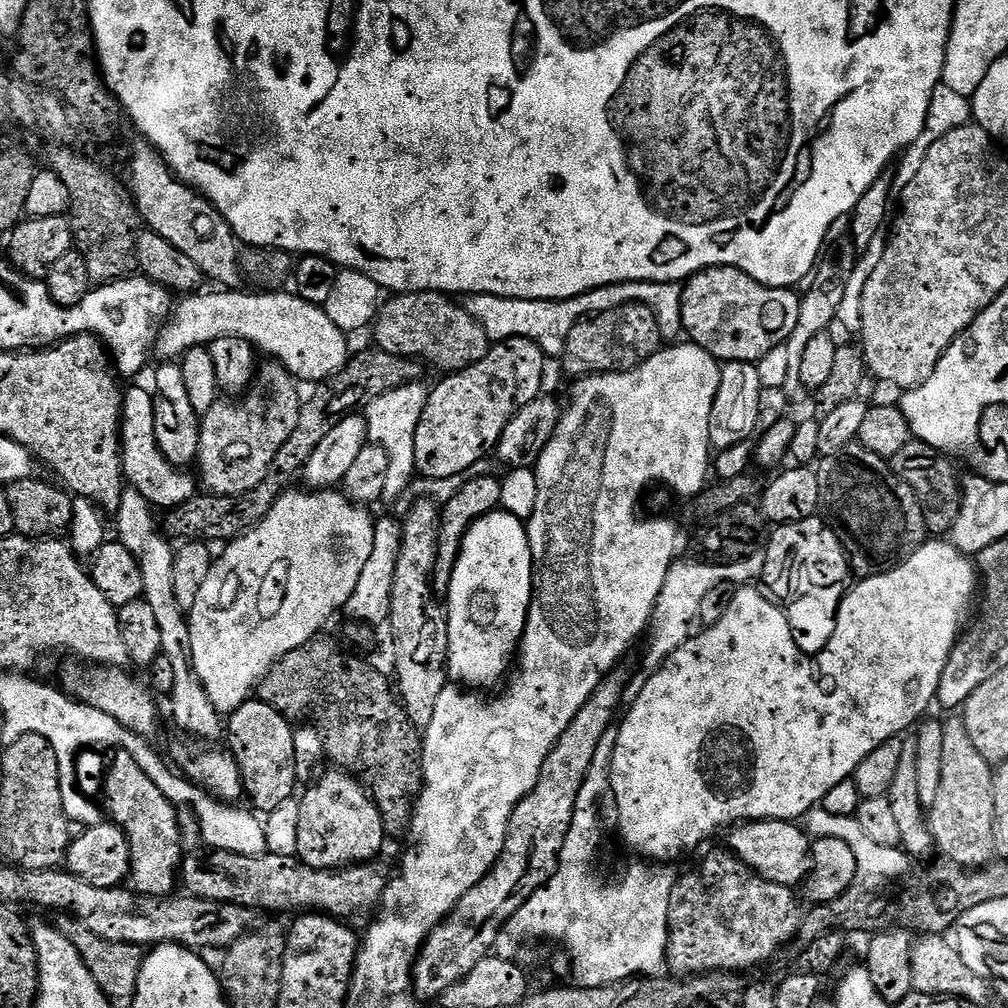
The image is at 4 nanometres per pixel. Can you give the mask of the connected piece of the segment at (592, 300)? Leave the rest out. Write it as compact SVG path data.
M679 283L611 284L605 288L596 288L585 296L575 296L569 300L519 300L501 296L468 296L462 306L479 322L482 330L486 330L489 341L526 338L533 340L544 351L545 357L560 358L564 354L566 338L579 320L591 316L594 312L614 310L623 304L645 304L650 311L655 312L660 335L665 341L675 341L679 337L676 335L681 335L684 323L682 322L682 288Z

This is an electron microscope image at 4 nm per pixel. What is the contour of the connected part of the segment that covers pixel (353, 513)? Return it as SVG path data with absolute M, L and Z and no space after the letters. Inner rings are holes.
M289 490L274 502L270 514L254 530L250 530L244 536L236 540L227 541L223 545L224 553L217 555L212 562L210 574L206 574L206 582L202 582L202 591L194 602L191 612L187 613L188 629L190 630L190 648L192 668L198 674L210 702L221 714L231 714L238 710L238 706L246 703L250 697L259 689L260 681L267 675L269 670L275 666L286 654L298 650L306 642L317 639L324 628L324 623L343 609L348 603L350 594L354 594L354 586L358 586L358 578L362 578L362 569L366 567L366 561L370 553L374 551L374 526L376 520L371 516L367 507L361 506L348 499L340 490L312 490L308 492L296 492Z

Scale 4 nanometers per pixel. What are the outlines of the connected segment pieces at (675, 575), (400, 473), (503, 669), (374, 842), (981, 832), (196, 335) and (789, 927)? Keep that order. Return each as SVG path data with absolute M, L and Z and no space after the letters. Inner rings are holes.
M760 549L744 560L731 561L726 565L699 564L693 560L685 560L682 558L673 561L666 574L666 582L659 592L659 602L652 612L650 644L648 652L643 653L642 660L652 664L655 672L664 664L666 658L691 636L692 624L695 625L700 614L702 598L720 583L744 586L761 579L765 570L766 551Z
M423 383L407 384L398 390L390 390L382 394L382 398L374 398L374 402L366 405L368 421L368 438L371 443L386 450L388 455L388 473L386 474L387 499L396 500L408 488L412 476L417 475L414 458L414 434L418 430L418 422L422 418L422 410L428 401L429 389Z
M497 510L474 522L462 542L446 596L449 677L468 690L494 687L513 667L532 601L532 555L525 521Z
M328 770L307 789L305 796L299 797L298 846L296 856L299 863L317 870L344 870L361 862L371 861L384 848L386 833L384 819L372 803L368 789L356 777L343 770Z
M945 719L943 726L942 778L934 804L927 813L928 827L932 830L932 837L943 859L975 870L993 863L996 856L992 789L994 768L986 758L982 758L982 754L978 754L978 746L970 742L963 719Z
M212 290L188 294L173 307L166 323L159 329L155 351L164 358L180 358L189 348L210 346L218 338L238 338L265 357L280 364L297 381L324 382L341 372L348 363L350 349L345 333L330 322L323 307L298 298L291 291L261 291L251 296L245 290Z
M731 851L712 852L689 876L681 875L676 882L676 889L670 894L670 914L668 915L668 954L666 957L667 967L673 968L676 973L684 978L695 978L710 972L730 972L733 974L744 974L747 968L756 968L764 964L779 948L787 949L796 938L796 932L800 928L802 919L802 908L796 905L793 889L784 884L775 884L766 878L762 878L751 868L747 868L743 862Z

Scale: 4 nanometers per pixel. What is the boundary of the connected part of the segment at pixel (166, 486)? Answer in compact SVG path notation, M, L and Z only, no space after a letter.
M132 388L123 393L120 402L120 457L124 467L124 479L142 498L146 498L153 509L171 510L180 504L185 504L190 497L197 495L198 480L195 475L191 476L191 471L177 470L168 463L168 459L162 454L162 450L156 441L154 434L154 402L153 393L144 388Z

